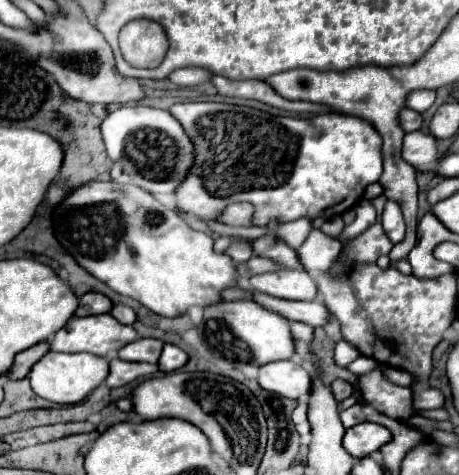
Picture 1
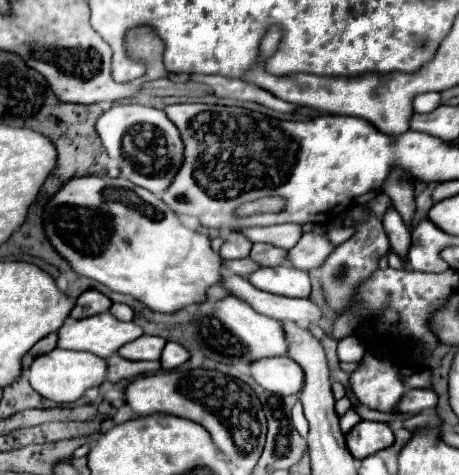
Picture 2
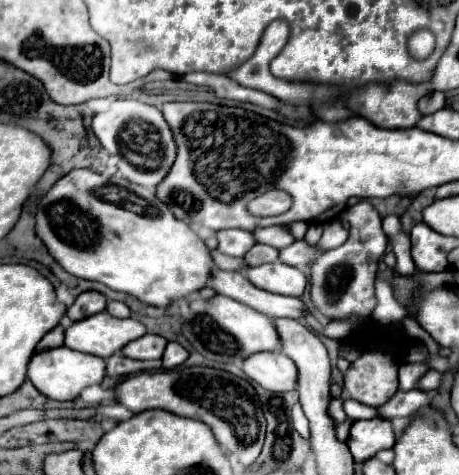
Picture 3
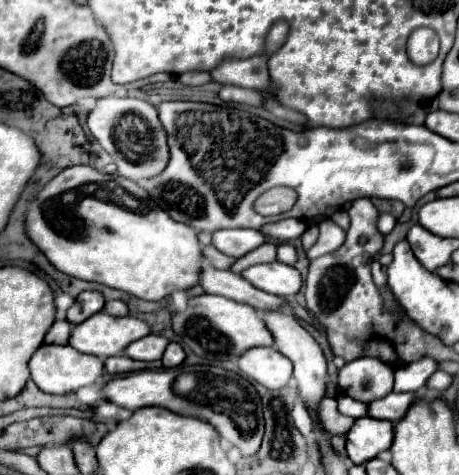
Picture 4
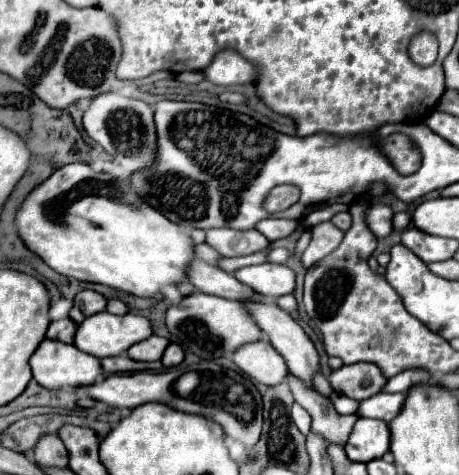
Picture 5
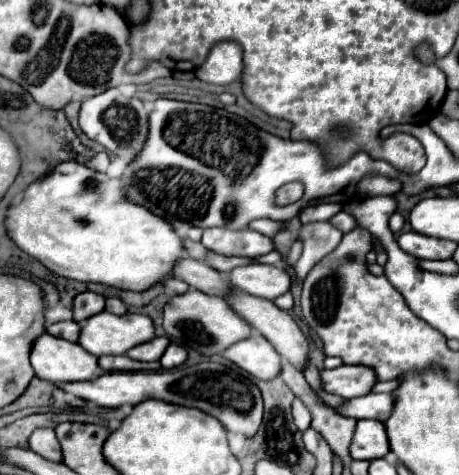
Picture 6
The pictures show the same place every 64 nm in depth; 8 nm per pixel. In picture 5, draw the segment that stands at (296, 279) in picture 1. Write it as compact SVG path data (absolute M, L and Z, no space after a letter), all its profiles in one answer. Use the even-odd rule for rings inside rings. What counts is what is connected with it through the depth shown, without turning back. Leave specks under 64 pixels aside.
M258 264L258 266L246 266L234 272L234 276L248 284L252 290L266 298L280 298L284 294L292 294L296 288L296 274L292 268L282 264Z

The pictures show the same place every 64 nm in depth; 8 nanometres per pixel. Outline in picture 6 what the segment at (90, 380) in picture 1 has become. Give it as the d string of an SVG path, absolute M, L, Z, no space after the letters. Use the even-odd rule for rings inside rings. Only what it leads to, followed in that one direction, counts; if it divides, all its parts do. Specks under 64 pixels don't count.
M48 332L34 342L30 362L34 374L50 384L84 382L102 374L96 356L88 354L80 344L48 336Z

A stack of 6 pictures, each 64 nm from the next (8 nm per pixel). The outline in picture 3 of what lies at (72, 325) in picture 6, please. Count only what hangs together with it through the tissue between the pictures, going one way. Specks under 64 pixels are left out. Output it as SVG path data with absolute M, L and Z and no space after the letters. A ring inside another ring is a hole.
M56 326L54 330L50 330L36 346L36 352L42 352L42 350L50 350L50 348L56 348L56 346L62 346L62 340L64 340L64 332L62 332L62 326Z

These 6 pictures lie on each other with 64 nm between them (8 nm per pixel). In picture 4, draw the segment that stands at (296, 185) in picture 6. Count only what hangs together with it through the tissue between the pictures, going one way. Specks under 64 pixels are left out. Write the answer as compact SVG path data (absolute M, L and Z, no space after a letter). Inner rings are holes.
M272 188L264 192L256 202L254 210L264 216L272 214L281 214L292 208L294 205L294 190L292 188Z

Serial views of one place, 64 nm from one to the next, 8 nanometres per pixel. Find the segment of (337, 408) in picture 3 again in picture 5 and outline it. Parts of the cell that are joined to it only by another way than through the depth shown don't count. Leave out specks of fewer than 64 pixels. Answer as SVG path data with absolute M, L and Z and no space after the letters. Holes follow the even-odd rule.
M292 374L288 376L288 384L290 384L290 390L292 390L296 402L304 410L308 410L308 414L312 416L312 432L324 436L328 442L336 442L336 444L344 446L358 416L342 416L342 414L338 414L332 408L332 402L326 396L306 388Z

